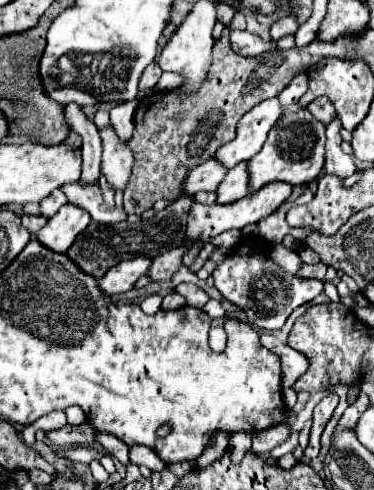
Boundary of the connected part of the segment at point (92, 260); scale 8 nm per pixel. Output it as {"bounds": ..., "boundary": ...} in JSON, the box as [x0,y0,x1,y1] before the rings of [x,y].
{"bounds":[66,194,194,278],"boundary":[[[182,194],[178,200],[168,204],[162,212],[154,214],[150,220],[140,220],[140,222],[118,222],[118,224],[98,224],[92,222],[70,246],[66,252],[84,272],[102,278],[106,270],[110,270],[114,264],[120,264],[124,260],[132,260],[136,256],[158,256],[170,248],[176,248],[182,244],[184,234],[186,234],[186,218],[188,212],[194,204],[192,196]]]}

